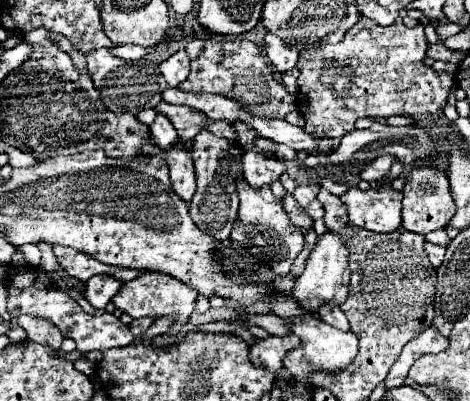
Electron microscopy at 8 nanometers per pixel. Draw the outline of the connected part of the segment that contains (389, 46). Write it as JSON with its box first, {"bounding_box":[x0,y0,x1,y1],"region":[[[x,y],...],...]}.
{"bounding_box":[297,18,453,154],"region":[[[361,18],[339,44],[325,44],[315,50],[303,50],[297,60],[297,68],[301,76],[299,94],[297,94],[297,108],[305,118],[305,130],[315,138],[331,138],[333,144],[327,154],[333,152],[340,144],[343,134],[355,128],[359,118],[389,118],[397,114],[409,114],[415,120],[423,120],[433,116],[447,104],[447,94],[453,84],[453,74],[435,72],[427,66],[425,60],[427,52],[427,38],[423,34],[423,26],[417,24],[407,28],[401,18],[397,18],[391,26],[383,28],[369,18]]]}

